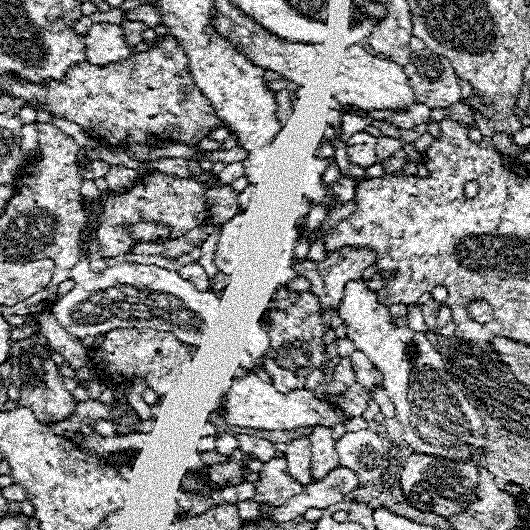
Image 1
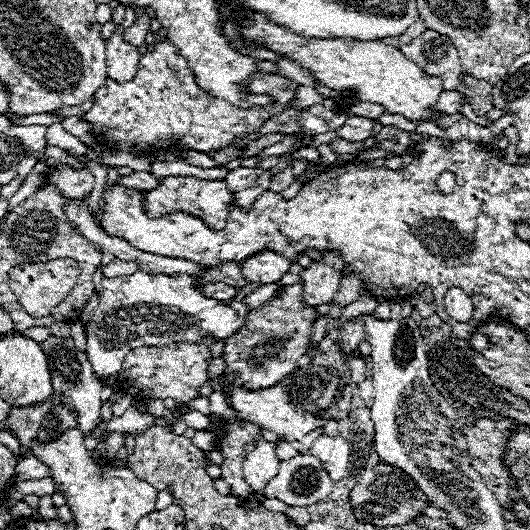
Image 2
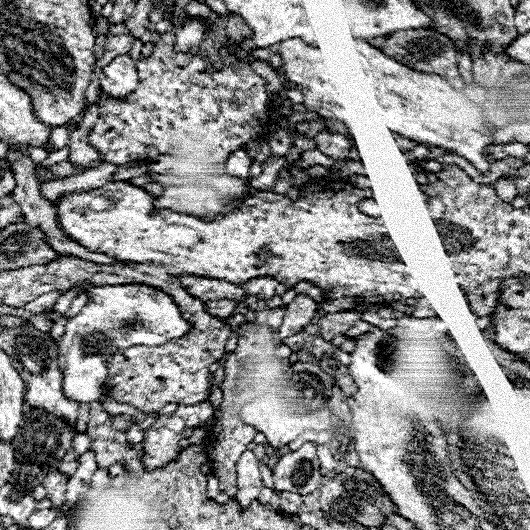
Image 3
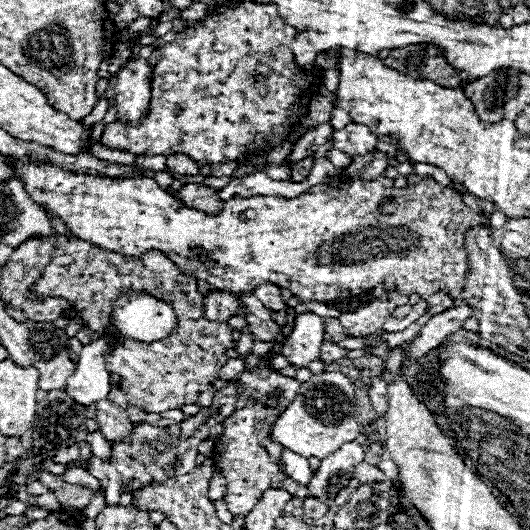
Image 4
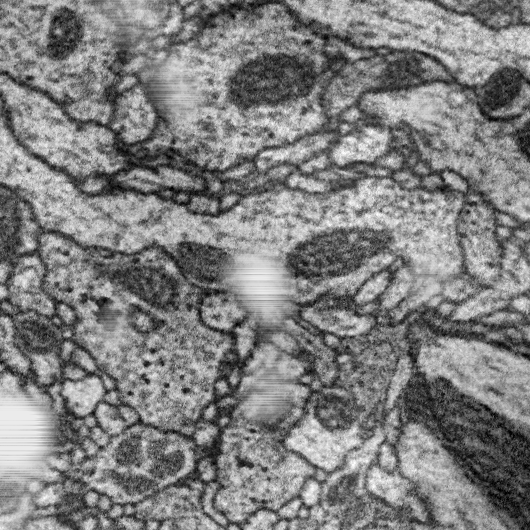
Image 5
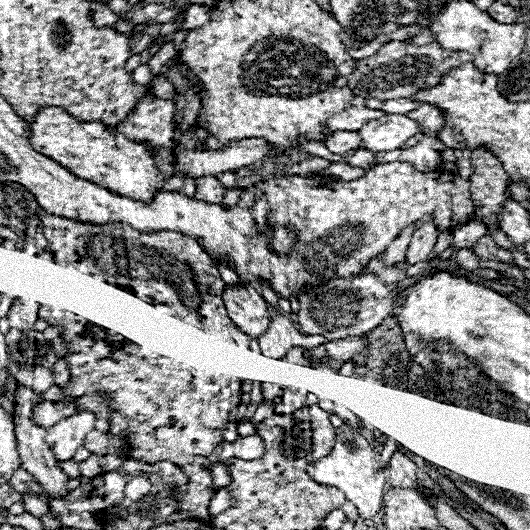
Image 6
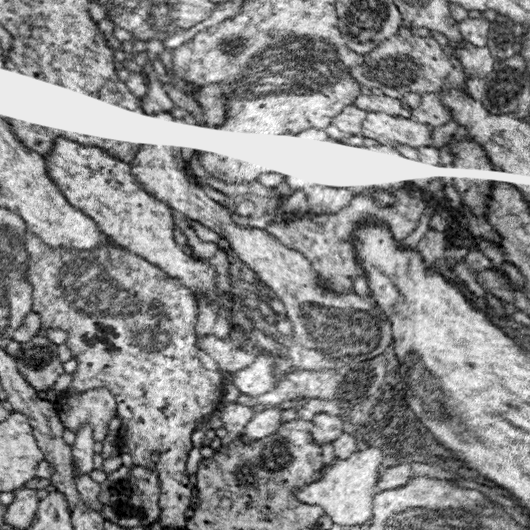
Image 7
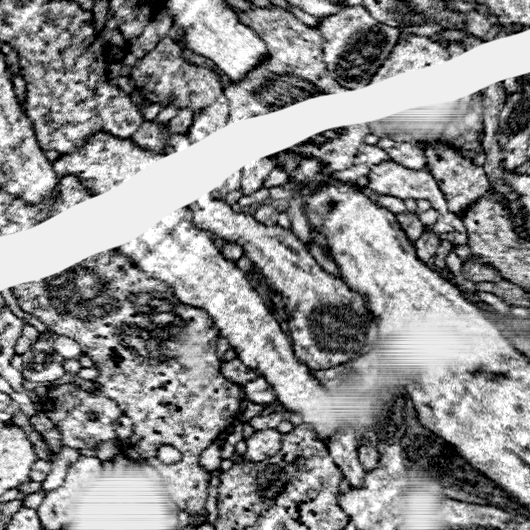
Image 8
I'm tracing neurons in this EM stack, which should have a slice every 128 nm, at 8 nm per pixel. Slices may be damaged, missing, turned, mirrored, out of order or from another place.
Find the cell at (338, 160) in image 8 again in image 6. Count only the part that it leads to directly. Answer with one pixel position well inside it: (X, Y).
(273, 61)

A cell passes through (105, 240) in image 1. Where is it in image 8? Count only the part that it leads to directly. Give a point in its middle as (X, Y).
(233, 252)

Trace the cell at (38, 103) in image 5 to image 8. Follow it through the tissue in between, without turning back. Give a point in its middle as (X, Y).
(158, 238)

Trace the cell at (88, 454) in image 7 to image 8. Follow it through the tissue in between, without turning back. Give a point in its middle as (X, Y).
(61, 509)

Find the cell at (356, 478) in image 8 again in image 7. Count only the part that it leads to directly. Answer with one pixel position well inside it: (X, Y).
(327, 429)

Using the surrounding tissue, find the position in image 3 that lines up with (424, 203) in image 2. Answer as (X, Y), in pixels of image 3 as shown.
(457, 211)

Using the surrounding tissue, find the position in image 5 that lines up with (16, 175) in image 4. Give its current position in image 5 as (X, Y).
(16, 175)

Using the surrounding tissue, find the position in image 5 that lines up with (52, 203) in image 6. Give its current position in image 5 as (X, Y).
(42, 219)

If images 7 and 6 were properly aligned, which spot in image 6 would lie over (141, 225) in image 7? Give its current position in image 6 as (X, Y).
(144, 192)

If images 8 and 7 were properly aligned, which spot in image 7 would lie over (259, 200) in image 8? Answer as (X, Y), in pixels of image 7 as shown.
(239, 194)

